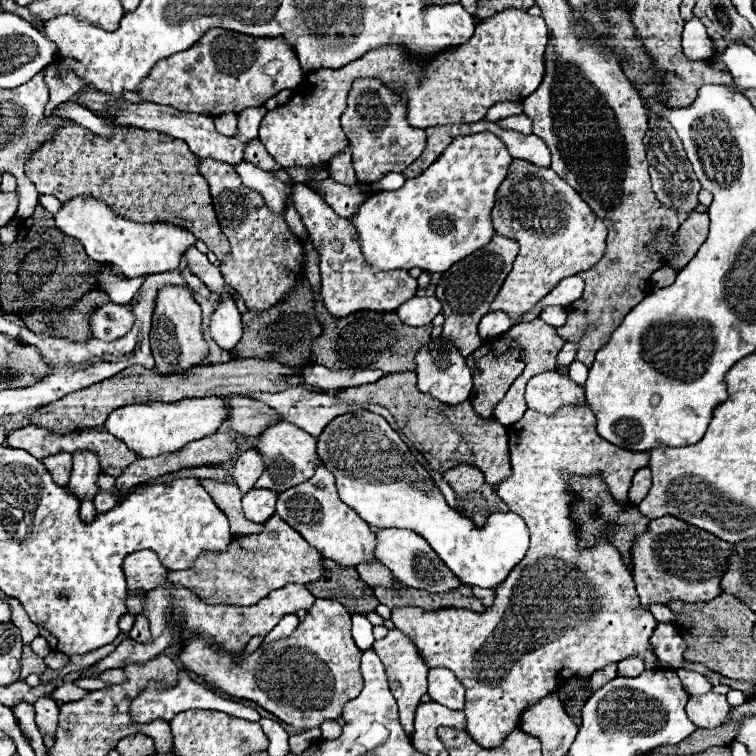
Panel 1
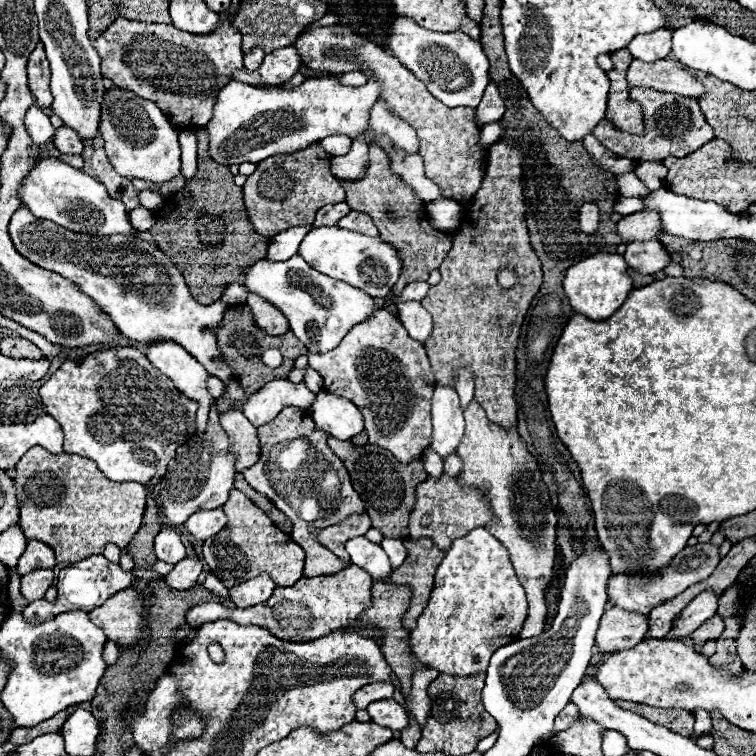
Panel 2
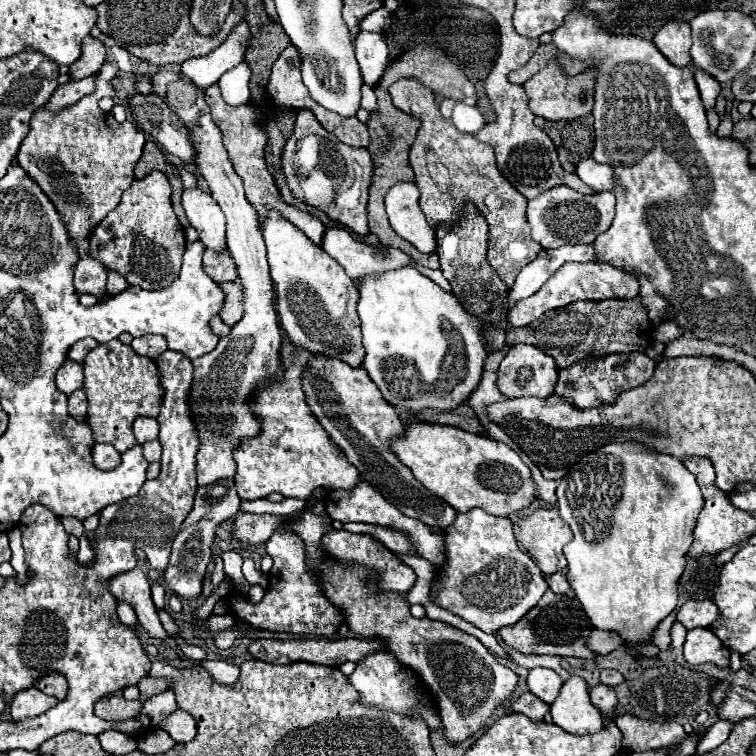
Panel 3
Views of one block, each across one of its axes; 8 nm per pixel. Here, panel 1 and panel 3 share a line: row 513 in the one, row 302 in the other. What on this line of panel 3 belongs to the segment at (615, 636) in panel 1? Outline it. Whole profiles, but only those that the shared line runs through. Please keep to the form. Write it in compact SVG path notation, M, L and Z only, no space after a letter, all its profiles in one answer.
M568 262L556 274L552 274L552 278L548 278L548 282L536 294L520 300L516 306L508 310L508 324L528 326L536 318L540 318L546 310L562 308L576 300L606 300L606 298L630 300L636 296L638 296L638 280L622 270L616 270L614 266L598 264L598 262Z

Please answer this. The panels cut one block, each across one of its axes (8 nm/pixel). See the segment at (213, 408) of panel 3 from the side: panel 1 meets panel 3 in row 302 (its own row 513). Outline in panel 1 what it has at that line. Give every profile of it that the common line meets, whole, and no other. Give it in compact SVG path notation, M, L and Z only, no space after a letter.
M252 490L242 496L242 506L244 506L244 516L250 522L264 524L274 516L274 504L278 500L278 492L272 490Z

